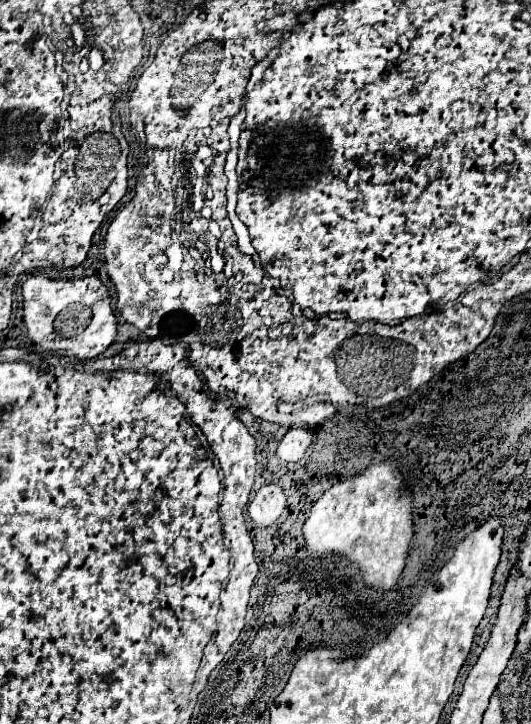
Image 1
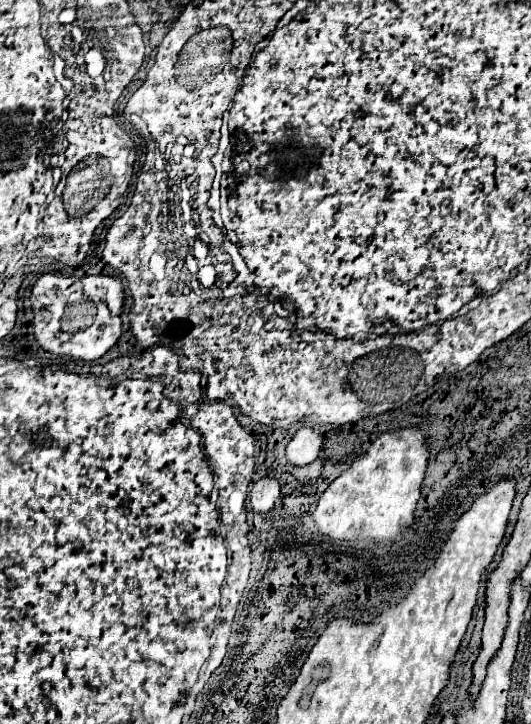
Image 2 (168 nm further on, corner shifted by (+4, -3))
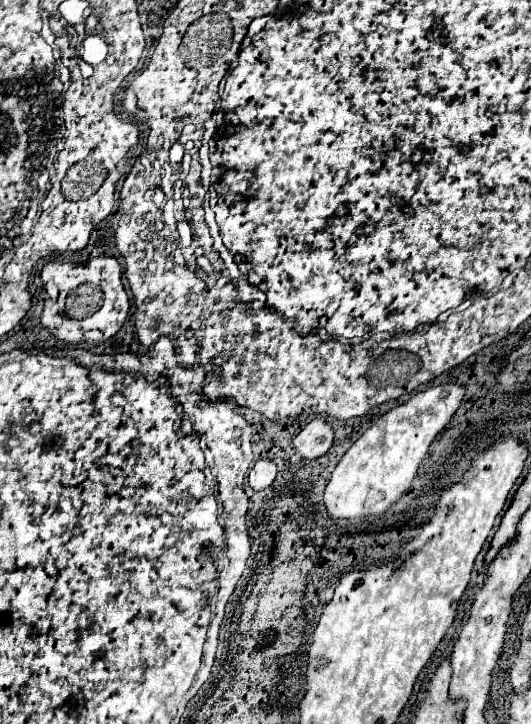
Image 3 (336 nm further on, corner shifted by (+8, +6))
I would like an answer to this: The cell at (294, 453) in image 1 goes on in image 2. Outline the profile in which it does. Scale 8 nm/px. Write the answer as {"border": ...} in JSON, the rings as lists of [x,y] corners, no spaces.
{"border":[[[302,427],[286,447],[286,457],[294,465],[308,465],[316,461],[322,449],[322,437],[308,427]]]}

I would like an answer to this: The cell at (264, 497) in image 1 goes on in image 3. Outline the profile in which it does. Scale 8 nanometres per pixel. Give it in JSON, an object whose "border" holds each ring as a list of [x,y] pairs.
{"border":[[[258,460],[254,464],[254,468],[250,470],[250,474],[248,474],[248,484],[250,484],[250,488],[254,492],[266,490],[268,486],[272,486],[277,473],[278,470],[274,462],[270,462],[270,460]]]}

